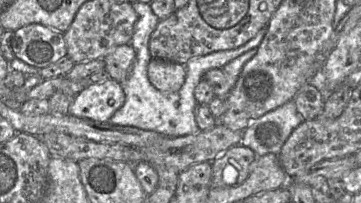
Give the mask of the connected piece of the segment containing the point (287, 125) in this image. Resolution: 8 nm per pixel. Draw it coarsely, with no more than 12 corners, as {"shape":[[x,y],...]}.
{"shape":[[289,101],[243,130],[241,145],[278,155],[304,119]]}

